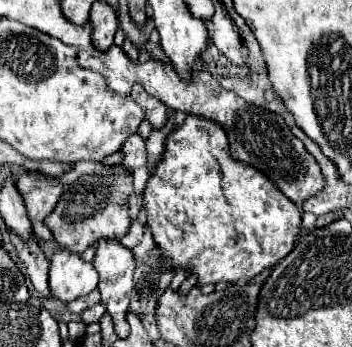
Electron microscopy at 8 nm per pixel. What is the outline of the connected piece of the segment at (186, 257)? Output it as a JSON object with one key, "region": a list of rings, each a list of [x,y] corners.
{"region":[[[188,115],[186,121],[170,133],[164,159],[144,189],[144,209],[148,213],[146,225],[154,241],[162,249],[162,255],[172,259],[170,267],[176,271],[188,269],[198,275],[198,287],[218,281],[250,281],[254,275],[276,265],[294,247],[302,215],[262,171],[232,159],[226,131],[222,131],[216,121],[198,115]]]}

